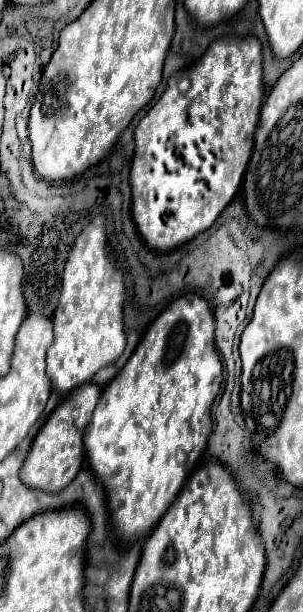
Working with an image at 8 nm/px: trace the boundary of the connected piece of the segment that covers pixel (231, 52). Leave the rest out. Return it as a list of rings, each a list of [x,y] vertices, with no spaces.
[[[224,36],[214,40],[206,54],[190,68],[180,70],[176,74],[172,74],[168,78],[168,86],[164,90],[164,94],[160,96],[160,100],[154,104],[154,108],[138,122],[136,130],[134,130],[134,140],[136,140],[136,152],[134,152],[134,160],[132,160],[132,170],[130,170],[130,186],[132,186],[132,216],[136,222],[136,228],[140,232],[140,236],[144,238],[144,242],[148,242],[148,246],[152,250],[174,250],[178,246],[182,246],[184,242],[192,240],[196,234],[208,230],[216,218],[220,216],[220,212],[226,208],[226,204],[232,200],[232,196],[236,194],[240,180],[244,176],[246,164],[250,160],[252,148],[254,148],[254,130],[260,118],[260,106],[262,106],[262,98],[264,98],[264,82],[262,82],[262,46],[254,36],[246,36],[246,38],[238,38],[238,36]]]

